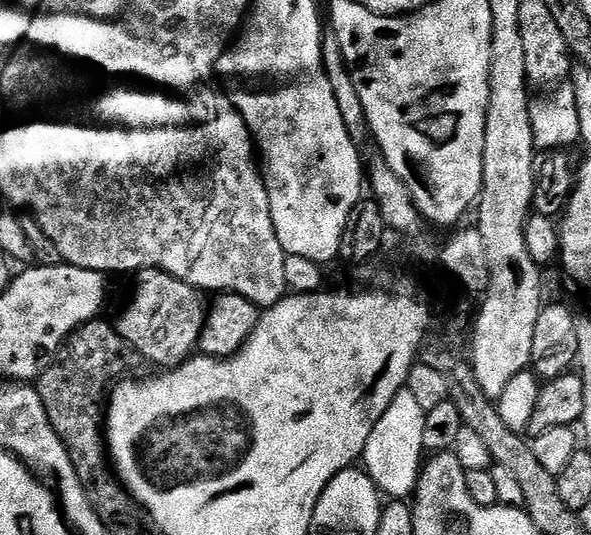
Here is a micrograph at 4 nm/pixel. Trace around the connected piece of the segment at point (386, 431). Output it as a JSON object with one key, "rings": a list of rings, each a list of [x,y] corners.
{"rings":[[[407,389],[400,391],[395,401],[387,405],[387,413],[379,417],[379,425],[371,429],[371,437],[367,437],[363,456],[364,470],[369,472],[382,496],[390,500],[408,500],[417,490],[417,478],[421,475],[423,456],[426,454],[423,445],[426,414],[411,392]]]}

